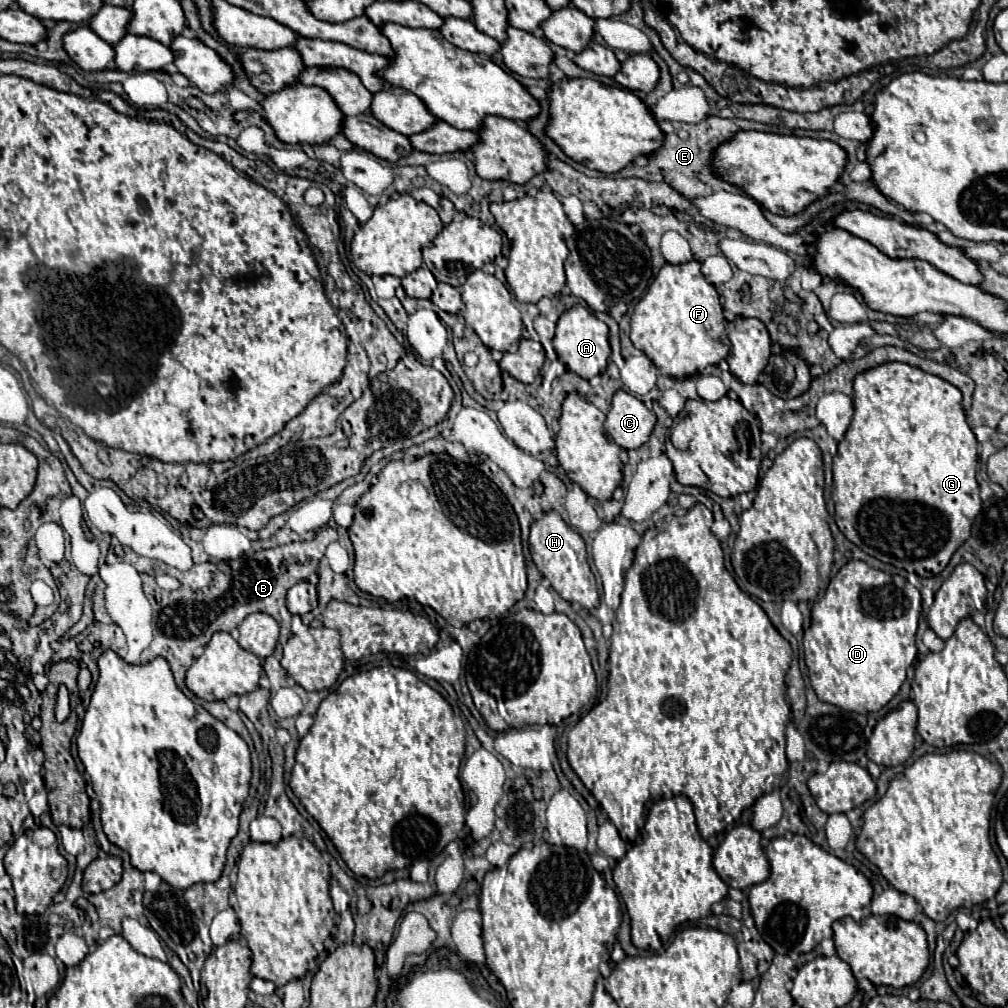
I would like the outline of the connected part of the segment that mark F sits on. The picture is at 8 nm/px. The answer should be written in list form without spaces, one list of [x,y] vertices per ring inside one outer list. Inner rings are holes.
[[[689,261],[683,265],[663,265],[647,295],[637,303],[631,317],[631,341],[637,349],[641,349],[661,371],[665,377],[689,377],[699,375],[709,365],[717,365],[721,359],[729,355],[731,341],[725,333],[725,317],[723,307],[719,303],[717,289],[703,277],[701,265],[697,261]]]

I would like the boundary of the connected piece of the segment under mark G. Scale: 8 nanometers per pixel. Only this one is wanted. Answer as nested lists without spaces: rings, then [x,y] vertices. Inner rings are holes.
[[[885,363],[885,365],[873,367],[873,369],[855,377],[853,405],[855,405],[853,421],[851,421],[843,441],[839,441],[839,451],[833,459],[833,493],[831,493],[831,499],[835,503],[835,523],[837,523],[839,531],[851,543],[855,543],[861,551],[865,551],[867,555],[877,557],[879,561],[895,565],[895,567],[905,569],[909,573],[917,573],[921,577],[935,577],[937,573],[941,573],[945,569],[945,565],[949,563],[955,549],[967,541],[973,519],[981,511],[979,485],[975,479],[979,443],[977,443],[971,427],[967,425],[967,419],[965,419],[965,413],[961,407],[961,391],[955,385],[947,383],[945,379],[931,375],[931,373],[925,373],[917,367],[911,367],[905,363]]]

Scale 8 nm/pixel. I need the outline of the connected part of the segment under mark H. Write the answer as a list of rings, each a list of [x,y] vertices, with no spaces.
[[[549,511],[543,515],[543,519],[535,521],[531,525],[531,537],[529,537],[529,551],[533,563],[541,571],[541,575],[551,583],[551,587],[569,603],[579,603],[585,609],[593,609],[599,605],[599,591],[597,581],[591,573],[591,567],[587,563],[587,551],[585,541],[581,535],[571,529],[557,511]]]

